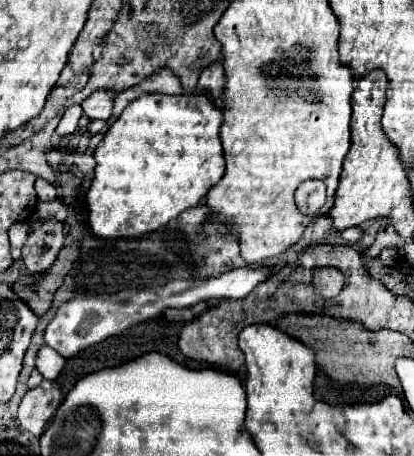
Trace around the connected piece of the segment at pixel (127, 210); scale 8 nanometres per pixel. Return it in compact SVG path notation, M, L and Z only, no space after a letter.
M207 92L203 94L141 94L105 132L95 148L95 178L87 192L89 224L101 238L137 238L165 226L183 210L197 206L209 188L225 174L221 126L225 108L217 108Z

